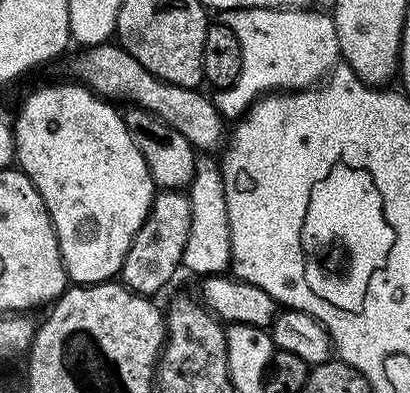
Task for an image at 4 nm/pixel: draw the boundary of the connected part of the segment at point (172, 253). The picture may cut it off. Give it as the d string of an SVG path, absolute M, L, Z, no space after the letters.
M160 191L153 196L152 210L126 251L118 277L128 289L133 289L143 297L155 298L172 281L176 272L181 272L186 239L190 239L192 222L192 202L184 191Z

